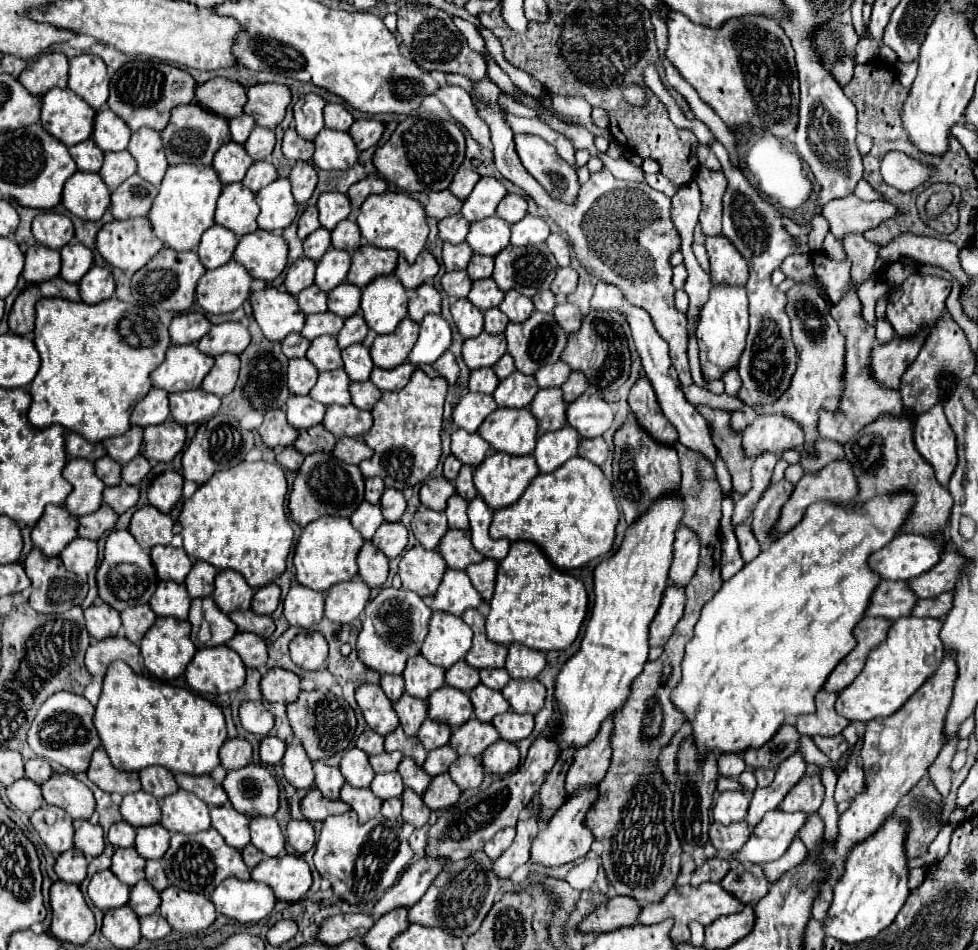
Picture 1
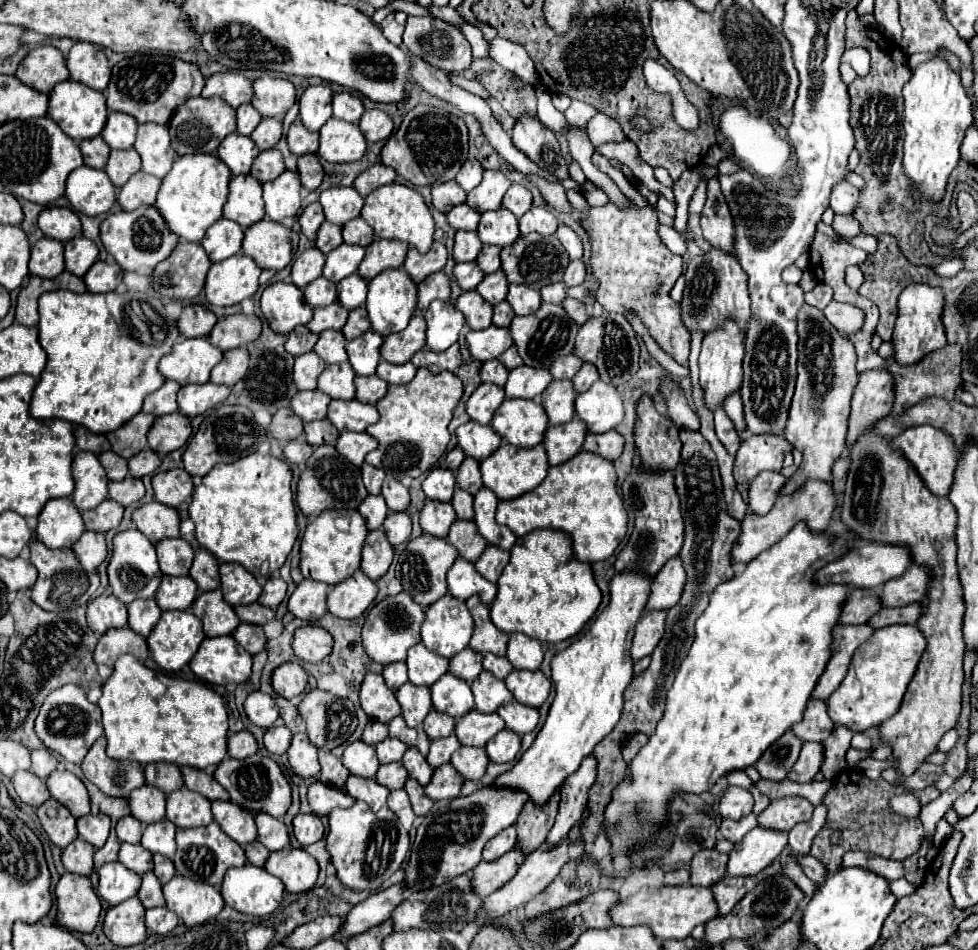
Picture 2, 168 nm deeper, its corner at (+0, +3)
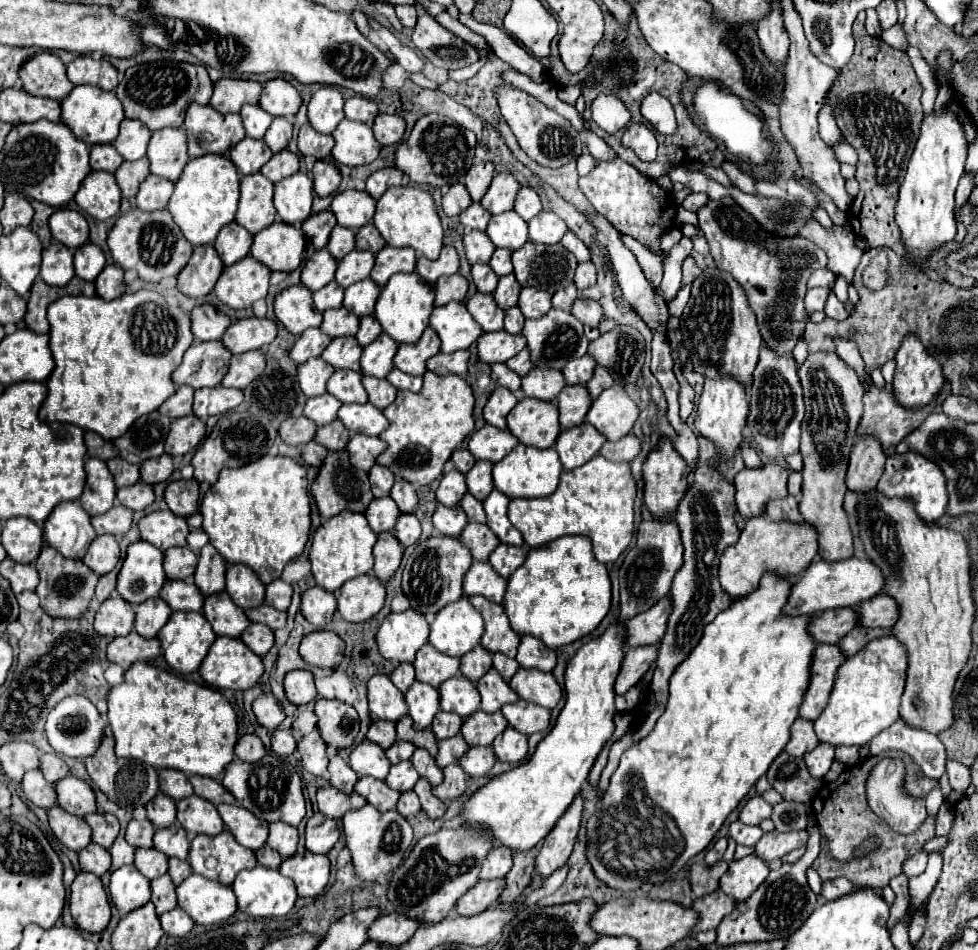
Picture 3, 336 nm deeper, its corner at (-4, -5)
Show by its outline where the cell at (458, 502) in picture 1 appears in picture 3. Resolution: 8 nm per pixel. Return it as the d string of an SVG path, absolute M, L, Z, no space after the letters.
M470 492L462 498L460 506L462 506L462 510L466 512L468 520L472 520L472 522L480 522L480 524L484 524L484 522L486 522L486 514L484 514L482 502L480 502L480 500L476 500Z

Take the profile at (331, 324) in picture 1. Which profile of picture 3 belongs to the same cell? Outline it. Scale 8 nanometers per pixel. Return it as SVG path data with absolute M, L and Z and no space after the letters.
M336 308L336 310L324 312L324 322L320 328L330 338L338 338L338 336L354 336L358 332L358 324L360 320L350 310Z

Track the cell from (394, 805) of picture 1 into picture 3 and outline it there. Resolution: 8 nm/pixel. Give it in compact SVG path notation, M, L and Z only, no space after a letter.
M410 790L410 792L402 792L396 810L398 810L402 816L410 816L410 814L418 814L422 808L420 808L418 796Z

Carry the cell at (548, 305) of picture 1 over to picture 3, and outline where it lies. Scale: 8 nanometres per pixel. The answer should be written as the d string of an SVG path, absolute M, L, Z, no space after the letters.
M568 284L566 288L558 290L552 298L552 306L554 308L562 308L562 310L570 310L572 304L576 300L576 286L574 284Z

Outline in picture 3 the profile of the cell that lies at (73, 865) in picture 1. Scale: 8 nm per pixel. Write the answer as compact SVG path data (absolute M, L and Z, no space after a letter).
M88 844L84 850L80 850L80 868L82 872L92 872L96 876L102 876L108 872L112 864L110 852L98 844Z

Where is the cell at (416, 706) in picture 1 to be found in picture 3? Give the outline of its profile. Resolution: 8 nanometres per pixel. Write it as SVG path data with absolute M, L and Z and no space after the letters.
M416 680L404 696L406 696L406 704L408 704L408 714L414 720L414 728L416 730L428 728L432 724L432 718L440 710L438 690Z

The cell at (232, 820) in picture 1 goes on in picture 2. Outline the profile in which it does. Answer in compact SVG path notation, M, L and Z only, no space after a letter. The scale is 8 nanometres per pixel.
M214 802L212 816L214 816L214 822L218 822L220 828L240 846L246 846L256 840L254 812L242 810L232 802Z

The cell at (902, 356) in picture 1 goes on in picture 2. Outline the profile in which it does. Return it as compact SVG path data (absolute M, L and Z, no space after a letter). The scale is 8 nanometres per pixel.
M866 370L860 374L852 396L850 428L846 444L850 446L862 432L868 432L878 418L884 418L892 412L894 406L894 376L884 370Z

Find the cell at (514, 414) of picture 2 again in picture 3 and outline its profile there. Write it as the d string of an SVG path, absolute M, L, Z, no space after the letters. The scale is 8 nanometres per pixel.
M524 398L508 414L508 430L526 446L550 448L562 430L558 406L554 402Z

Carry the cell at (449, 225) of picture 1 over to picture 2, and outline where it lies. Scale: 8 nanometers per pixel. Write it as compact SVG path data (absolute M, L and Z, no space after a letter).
M460 204L460 206L454 206L454 208L446 214L446 218L448 218L448 224L450 224L454 230L476 230L480 214L478 214L476 210L472 210L470 206Z

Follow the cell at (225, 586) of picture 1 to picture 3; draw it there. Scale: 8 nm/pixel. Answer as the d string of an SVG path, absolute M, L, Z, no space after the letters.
M230 564L226 574L226 592L240 608L254 608L264 604L264 584L246 564Z

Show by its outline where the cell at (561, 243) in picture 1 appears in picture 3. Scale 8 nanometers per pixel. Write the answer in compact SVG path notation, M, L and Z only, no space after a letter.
M568 230L566 234L564 234L564 238L562 238L562 242L560 242L568 252L572 252L574 256L576 256L576 260L578 262L586 262L586 260L590 260L590 250L588 250L588 246L572 232L572 230Z

